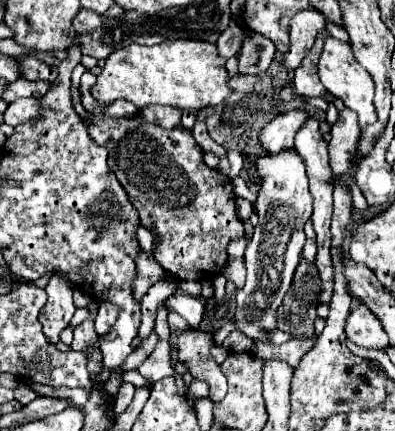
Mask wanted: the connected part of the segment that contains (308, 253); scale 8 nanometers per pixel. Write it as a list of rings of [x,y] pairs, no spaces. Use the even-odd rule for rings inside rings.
[[[310,221],[304,225],[304,233],[306,233],[306,245],[302,249],[302,259],[308,259],[308,263],[310,263],[310,261],[314,261],[314,255],[316,255],[316,233],[314,233]]]

